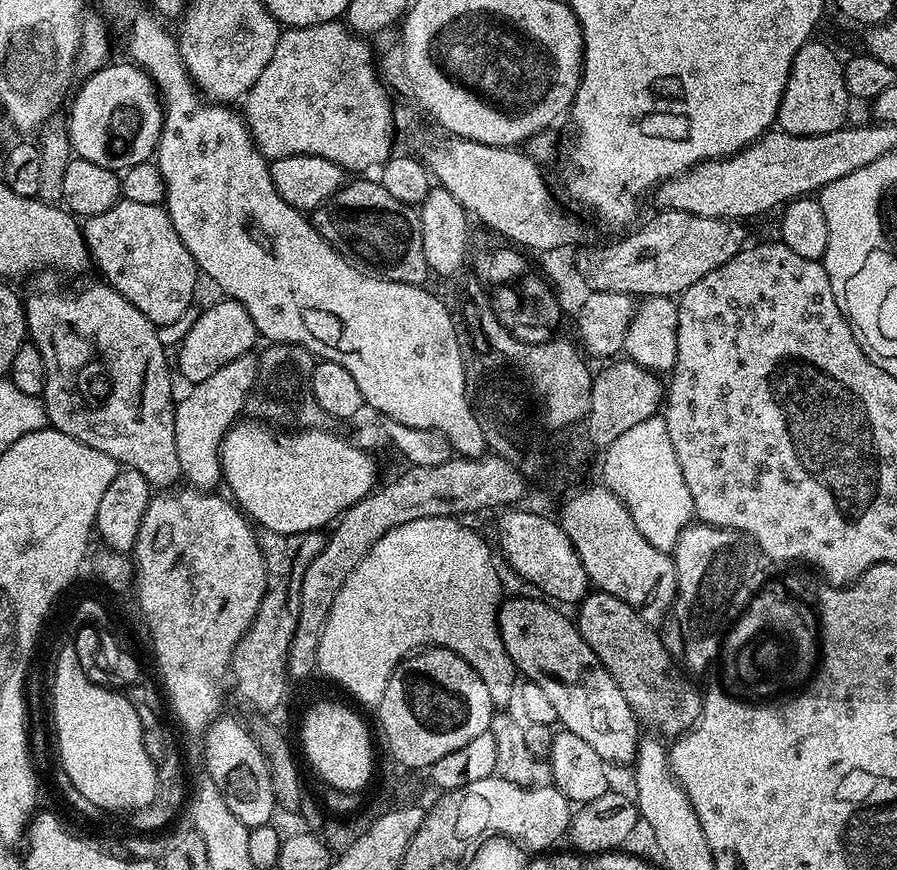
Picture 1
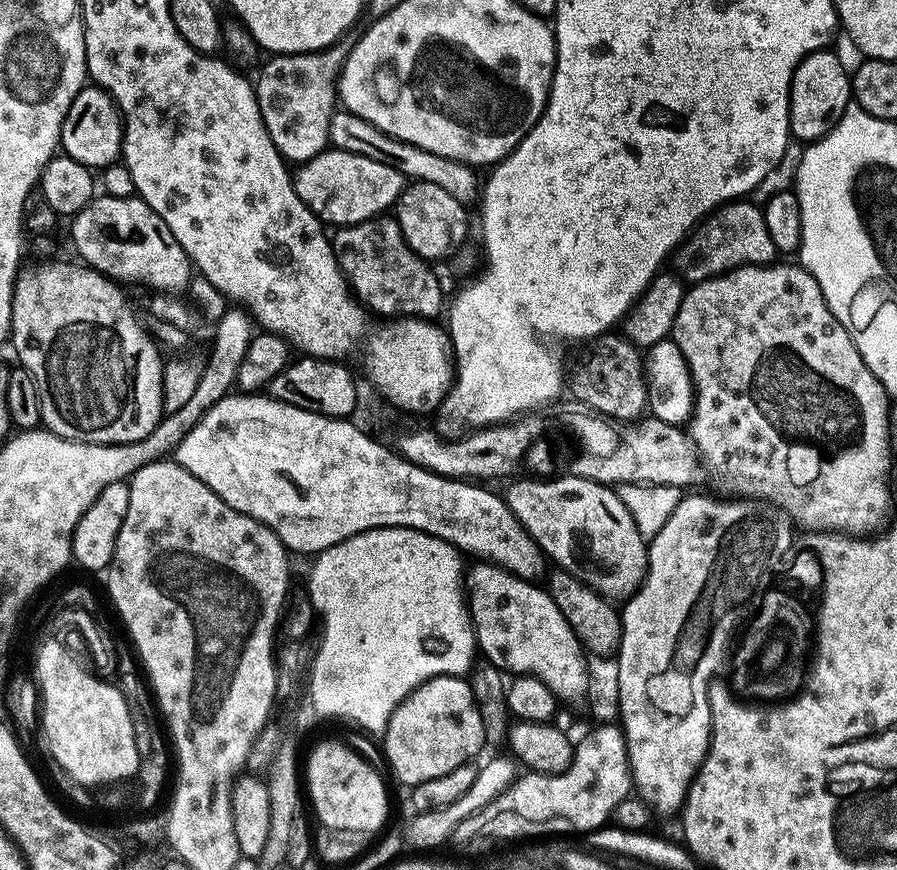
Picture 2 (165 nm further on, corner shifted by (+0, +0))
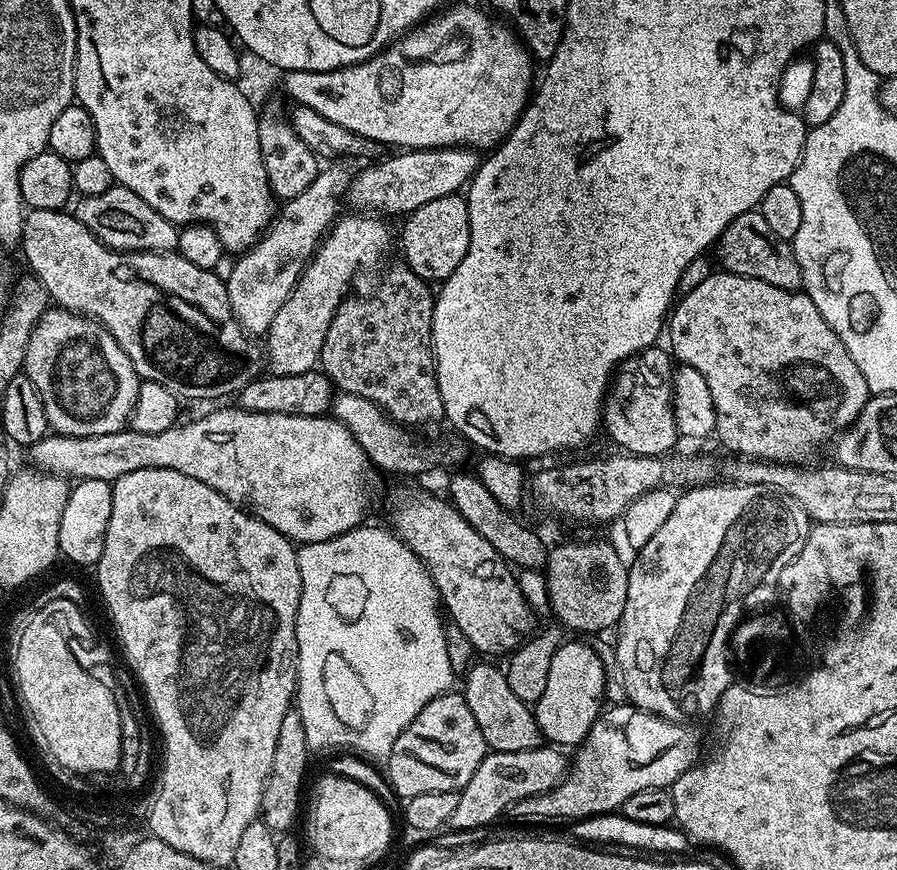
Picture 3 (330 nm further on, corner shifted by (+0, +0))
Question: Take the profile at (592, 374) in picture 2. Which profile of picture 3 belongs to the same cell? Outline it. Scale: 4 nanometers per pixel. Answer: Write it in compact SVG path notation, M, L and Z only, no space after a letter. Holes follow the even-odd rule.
M653 346L636 353L630 361L632 380L617 375L610 392L614 397L628 396L617 404L605 403L602 408L602 428L617 444L617 449L634 456L666 456L678 441L674 410L672 409L672 374L674 360L667 347Z

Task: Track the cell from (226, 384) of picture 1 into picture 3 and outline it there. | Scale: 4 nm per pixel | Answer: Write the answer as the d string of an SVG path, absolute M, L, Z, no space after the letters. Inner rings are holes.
M376 214L352 215L356 216L341 215L333 223L300 273L300 281L294 286L292 296L282 302L282 310L278 310L274 322L270 322L266 333L266 368L273 376L306 374L319 365L326 330L330 330L334 314L349 295L348 287L356 271L374 267L387 254L388 247L394 244L394 232L388 229L387 219Z

